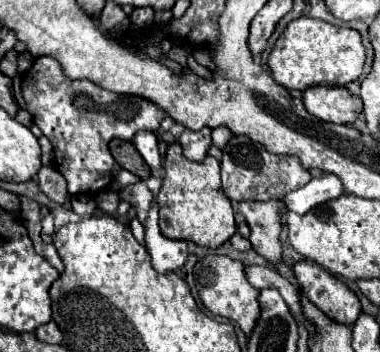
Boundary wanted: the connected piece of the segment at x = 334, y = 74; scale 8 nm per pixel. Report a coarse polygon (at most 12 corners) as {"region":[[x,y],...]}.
{"region":[[292,20],[268,68],[286,90],[346,86],[364,70],[352,28]]}

